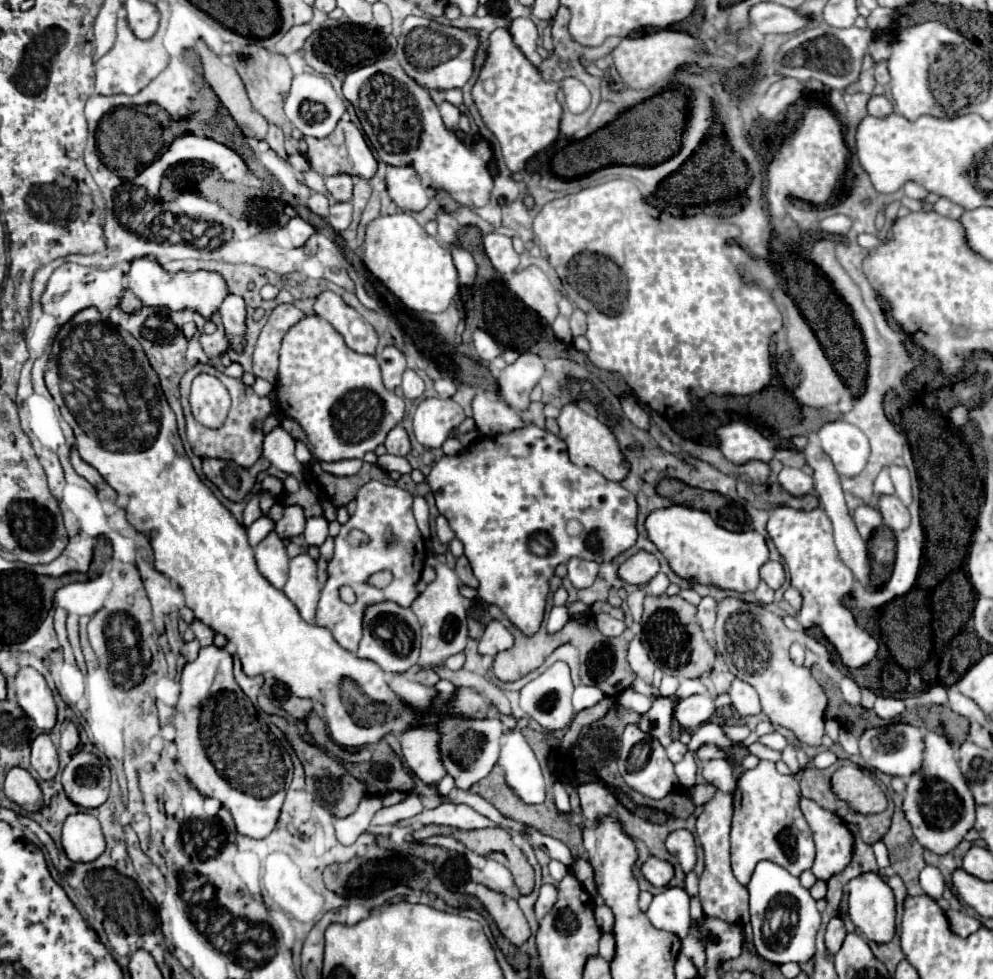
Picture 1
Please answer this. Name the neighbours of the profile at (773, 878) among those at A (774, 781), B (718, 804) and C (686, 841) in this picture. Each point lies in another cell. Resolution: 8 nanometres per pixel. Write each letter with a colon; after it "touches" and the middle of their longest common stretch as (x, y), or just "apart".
A: touches (775, 864)
B: touches (748, 904)
C: apart

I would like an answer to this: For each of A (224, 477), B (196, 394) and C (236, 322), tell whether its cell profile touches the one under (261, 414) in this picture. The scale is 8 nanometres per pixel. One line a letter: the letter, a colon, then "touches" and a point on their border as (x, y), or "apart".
A: touches (233, 461)
B: touches (229, 396)
C: apart

